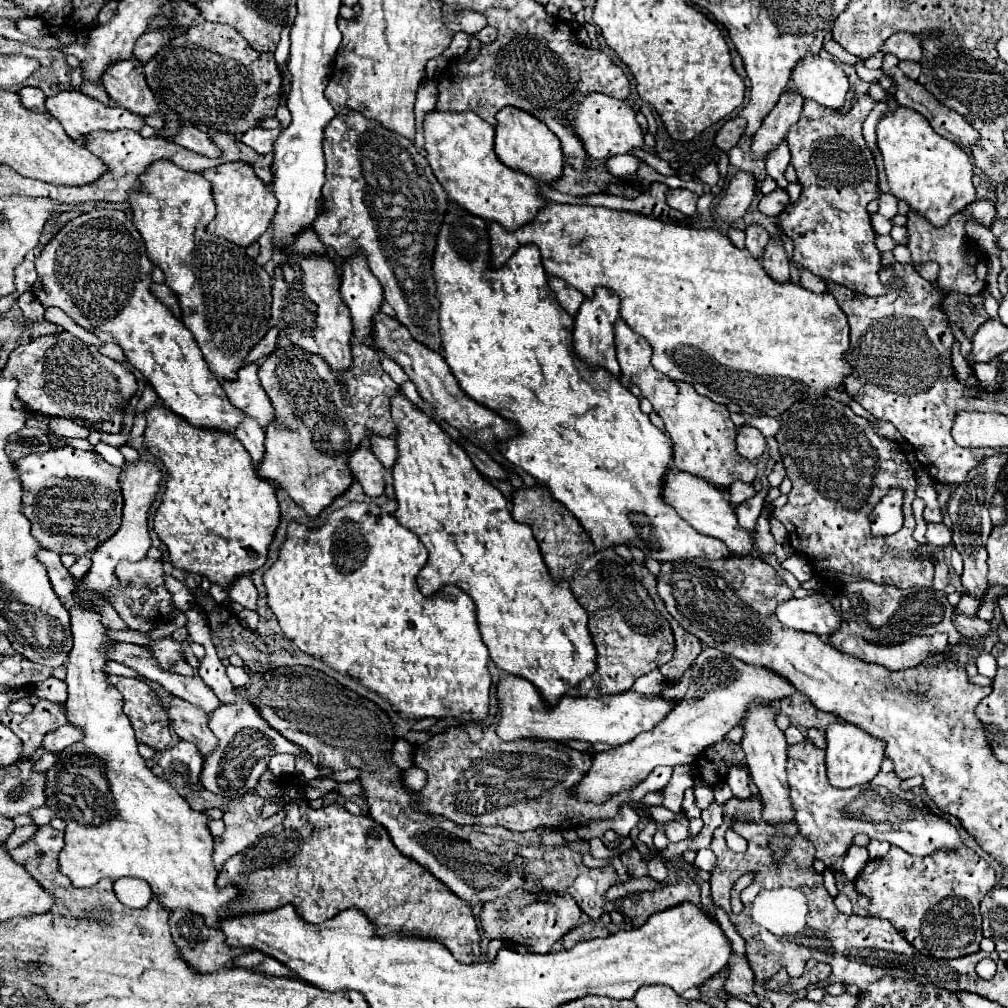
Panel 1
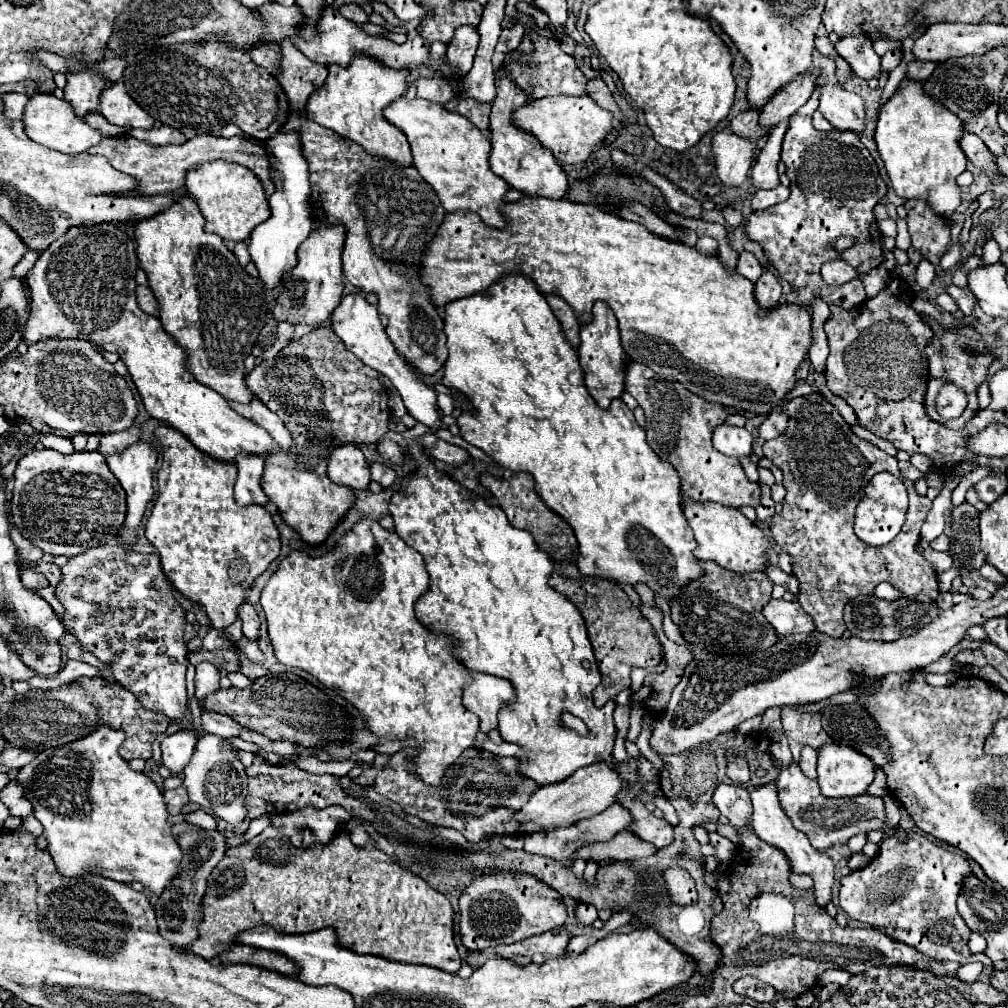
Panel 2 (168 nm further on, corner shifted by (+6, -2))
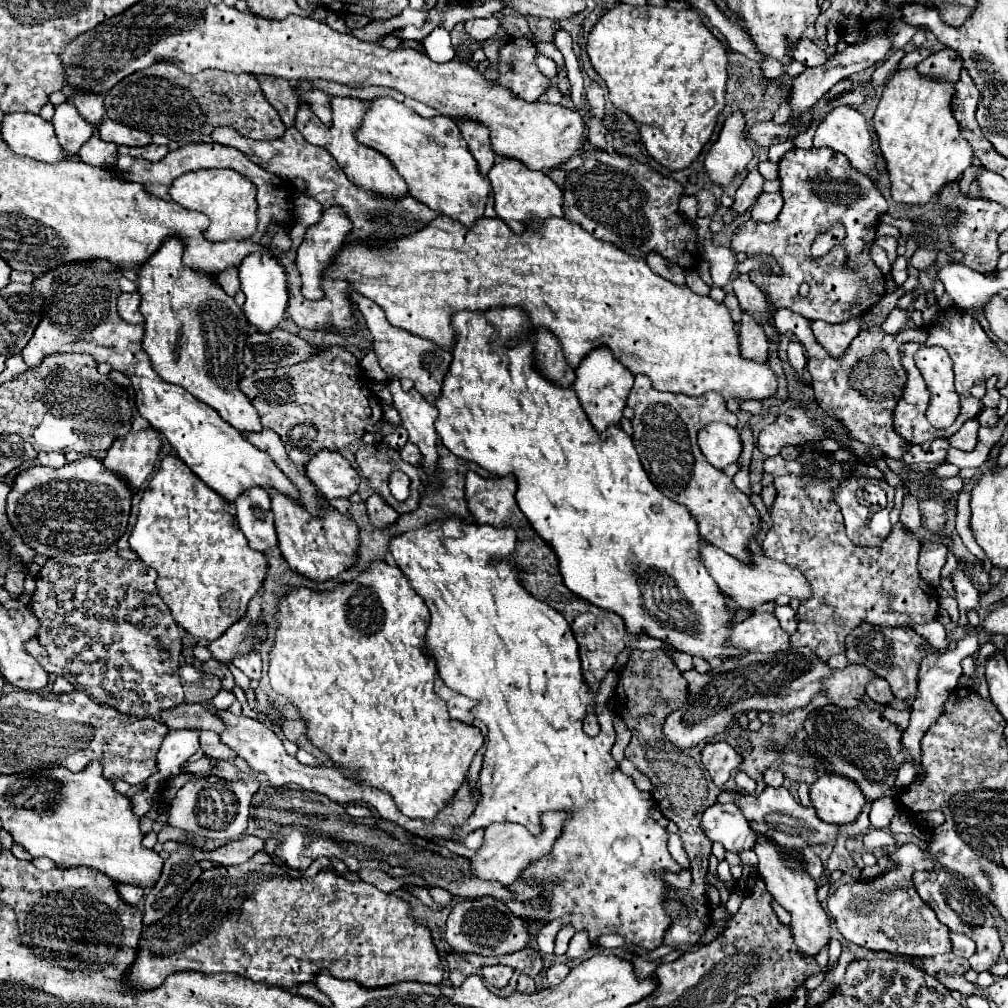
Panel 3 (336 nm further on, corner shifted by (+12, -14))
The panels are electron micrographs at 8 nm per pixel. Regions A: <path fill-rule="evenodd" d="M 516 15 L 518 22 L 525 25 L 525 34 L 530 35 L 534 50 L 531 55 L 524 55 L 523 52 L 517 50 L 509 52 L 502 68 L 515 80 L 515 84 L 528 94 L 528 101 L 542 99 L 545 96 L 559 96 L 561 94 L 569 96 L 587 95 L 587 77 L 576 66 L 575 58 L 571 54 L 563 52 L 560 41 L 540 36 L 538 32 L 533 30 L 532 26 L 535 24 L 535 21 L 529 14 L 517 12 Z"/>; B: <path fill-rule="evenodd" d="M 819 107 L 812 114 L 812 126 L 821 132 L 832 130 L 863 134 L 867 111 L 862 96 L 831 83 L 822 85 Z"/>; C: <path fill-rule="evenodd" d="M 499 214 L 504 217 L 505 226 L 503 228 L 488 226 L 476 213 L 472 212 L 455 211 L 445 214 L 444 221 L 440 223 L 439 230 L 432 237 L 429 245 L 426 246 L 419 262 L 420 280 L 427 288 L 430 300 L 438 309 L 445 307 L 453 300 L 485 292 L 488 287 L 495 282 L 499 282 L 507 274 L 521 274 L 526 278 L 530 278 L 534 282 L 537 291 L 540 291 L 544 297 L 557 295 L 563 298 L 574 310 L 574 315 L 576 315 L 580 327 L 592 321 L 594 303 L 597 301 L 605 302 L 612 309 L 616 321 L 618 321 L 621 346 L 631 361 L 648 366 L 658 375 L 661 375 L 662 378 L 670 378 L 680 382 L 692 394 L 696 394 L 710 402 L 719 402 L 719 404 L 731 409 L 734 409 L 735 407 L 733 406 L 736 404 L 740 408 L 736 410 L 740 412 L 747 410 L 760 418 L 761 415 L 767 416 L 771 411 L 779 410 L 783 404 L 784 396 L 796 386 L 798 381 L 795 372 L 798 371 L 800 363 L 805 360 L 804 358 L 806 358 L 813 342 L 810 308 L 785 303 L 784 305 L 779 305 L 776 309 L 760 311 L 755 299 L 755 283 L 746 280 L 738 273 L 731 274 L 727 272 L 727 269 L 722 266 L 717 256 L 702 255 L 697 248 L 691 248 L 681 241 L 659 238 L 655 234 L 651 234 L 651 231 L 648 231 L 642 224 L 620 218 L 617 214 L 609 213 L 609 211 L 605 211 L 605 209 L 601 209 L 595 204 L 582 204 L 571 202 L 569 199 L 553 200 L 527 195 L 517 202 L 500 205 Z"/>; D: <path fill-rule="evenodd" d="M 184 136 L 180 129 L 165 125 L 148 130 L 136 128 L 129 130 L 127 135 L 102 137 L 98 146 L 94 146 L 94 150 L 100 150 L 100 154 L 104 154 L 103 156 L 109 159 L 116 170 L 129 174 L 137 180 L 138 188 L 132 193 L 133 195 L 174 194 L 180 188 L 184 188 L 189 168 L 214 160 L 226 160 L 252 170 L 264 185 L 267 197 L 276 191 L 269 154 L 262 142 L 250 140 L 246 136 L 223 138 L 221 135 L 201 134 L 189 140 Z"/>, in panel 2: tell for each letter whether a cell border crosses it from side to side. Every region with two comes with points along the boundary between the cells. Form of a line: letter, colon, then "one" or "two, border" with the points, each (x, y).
A: one
B: two, border (817, 110), (826, 119), (835, 128)
C: one
D: two, border (127, 135), (154, 145), (178, 144), (186, 139)

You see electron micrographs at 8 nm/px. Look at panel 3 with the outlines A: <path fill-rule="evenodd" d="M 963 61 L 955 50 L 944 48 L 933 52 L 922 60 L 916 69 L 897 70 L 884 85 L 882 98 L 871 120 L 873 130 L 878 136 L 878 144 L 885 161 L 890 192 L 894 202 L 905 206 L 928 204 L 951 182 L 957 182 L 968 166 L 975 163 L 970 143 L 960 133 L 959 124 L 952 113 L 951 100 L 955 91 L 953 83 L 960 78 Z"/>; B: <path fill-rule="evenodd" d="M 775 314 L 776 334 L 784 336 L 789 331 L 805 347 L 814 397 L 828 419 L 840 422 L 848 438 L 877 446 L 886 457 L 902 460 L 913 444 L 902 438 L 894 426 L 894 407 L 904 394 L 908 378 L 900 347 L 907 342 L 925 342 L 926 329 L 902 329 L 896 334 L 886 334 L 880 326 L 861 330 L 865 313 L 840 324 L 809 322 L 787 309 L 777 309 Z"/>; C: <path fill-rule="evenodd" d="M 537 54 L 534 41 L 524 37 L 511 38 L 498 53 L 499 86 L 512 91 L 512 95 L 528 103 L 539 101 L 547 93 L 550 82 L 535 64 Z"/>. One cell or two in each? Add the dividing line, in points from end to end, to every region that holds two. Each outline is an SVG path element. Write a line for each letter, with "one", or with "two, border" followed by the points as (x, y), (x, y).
A: two, border (914, 69), (930, 79), (946, 80), (952, 83)
B: two, border (810, 322), (813, 336), (833, 356), (841, 354), (861, 330)
C: one

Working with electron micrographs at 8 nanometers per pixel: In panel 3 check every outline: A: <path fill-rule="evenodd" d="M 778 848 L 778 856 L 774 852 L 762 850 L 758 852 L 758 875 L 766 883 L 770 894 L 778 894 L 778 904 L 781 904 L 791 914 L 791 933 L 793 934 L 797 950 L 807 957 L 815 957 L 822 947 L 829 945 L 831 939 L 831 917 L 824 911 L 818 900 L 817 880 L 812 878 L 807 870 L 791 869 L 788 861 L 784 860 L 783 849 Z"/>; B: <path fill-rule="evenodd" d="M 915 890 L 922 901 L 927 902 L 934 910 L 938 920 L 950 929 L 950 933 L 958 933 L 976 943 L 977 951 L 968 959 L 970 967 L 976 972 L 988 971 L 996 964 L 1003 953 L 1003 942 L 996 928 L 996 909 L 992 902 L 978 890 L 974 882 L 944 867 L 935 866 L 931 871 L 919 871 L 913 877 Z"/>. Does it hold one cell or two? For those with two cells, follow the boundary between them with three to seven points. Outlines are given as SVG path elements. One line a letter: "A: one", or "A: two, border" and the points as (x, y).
A: one
B: one

